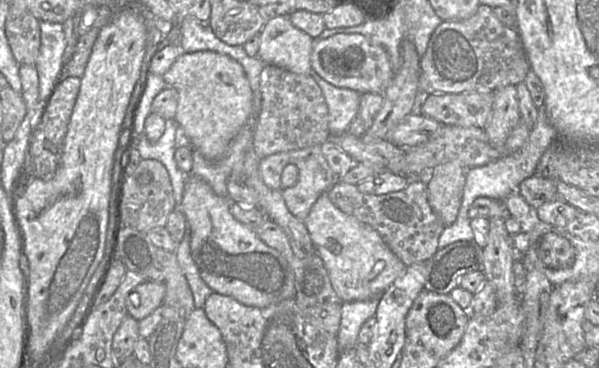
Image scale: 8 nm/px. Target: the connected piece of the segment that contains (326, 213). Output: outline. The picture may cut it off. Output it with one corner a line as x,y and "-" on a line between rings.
327,193
316,200
303,222
315,252
323,260
332,286
343,302
363,301
381,295
406,267
374,228
341,211

